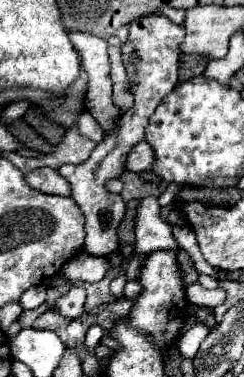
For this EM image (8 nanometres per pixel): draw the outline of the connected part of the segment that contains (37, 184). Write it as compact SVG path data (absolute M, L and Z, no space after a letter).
M37 168L25 174L25 182L37 192L69 196L69 183L57 170L52 168Z

